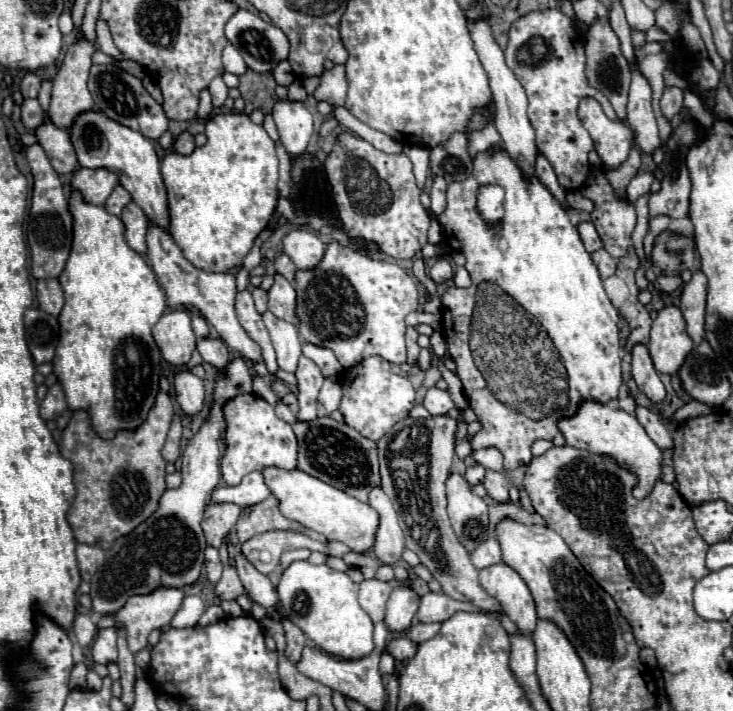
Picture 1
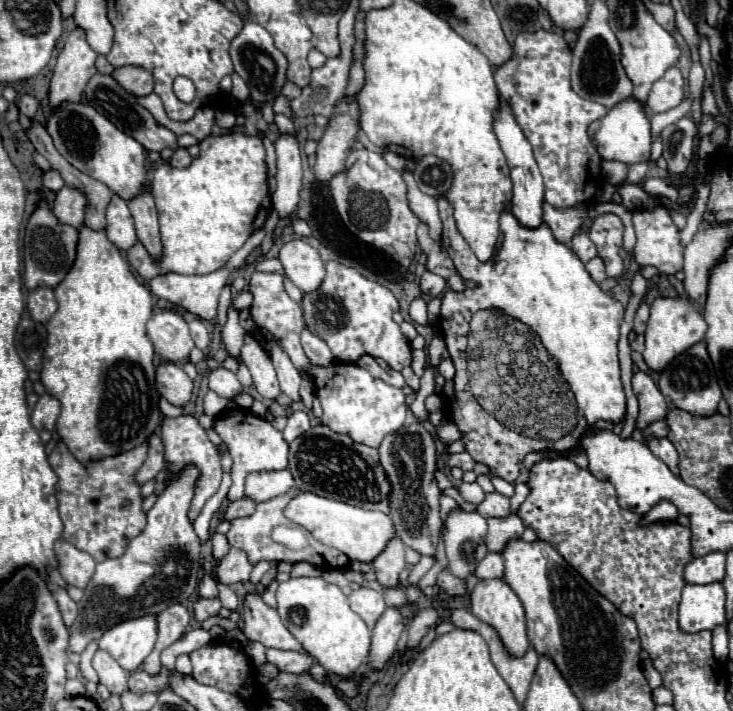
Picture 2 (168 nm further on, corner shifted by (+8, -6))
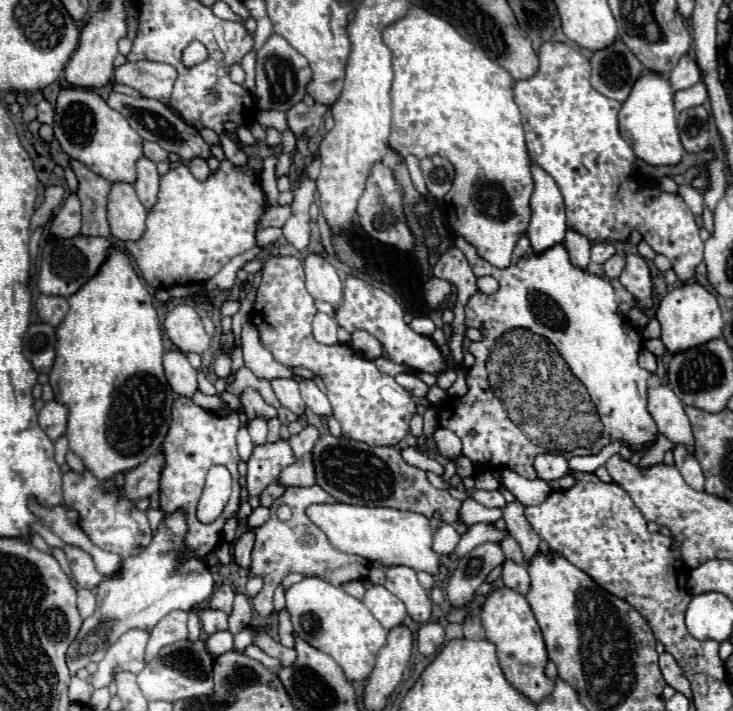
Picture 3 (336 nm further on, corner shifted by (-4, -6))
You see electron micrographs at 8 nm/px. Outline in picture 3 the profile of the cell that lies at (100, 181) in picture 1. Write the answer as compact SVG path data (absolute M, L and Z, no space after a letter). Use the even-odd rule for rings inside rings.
M72 192L66 202L62 204L62 208L58 210L50 234L58 236L58 238L72 238L76 234L80 234L80 226L82 226L82 212L80 212L80 198Z

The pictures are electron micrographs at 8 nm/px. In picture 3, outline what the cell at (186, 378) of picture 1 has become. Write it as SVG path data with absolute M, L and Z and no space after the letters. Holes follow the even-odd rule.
M166 352L164 354L164 372L168 378L170 388L178 394L178 396L186 396L192 398L194 392L198 390L198 380L196 380L196 370L190 366L186 354L182 352Z

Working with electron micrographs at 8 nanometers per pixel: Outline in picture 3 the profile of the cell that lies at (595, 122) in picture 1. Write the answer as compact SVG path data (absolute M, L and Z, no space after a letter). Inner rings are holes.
M644 72L644 76L634 84L628 100L622 104L622 110L618 116L620 128L630 132L634 156L644 160L646 164L652 164L652 166L678 164L684 154L684 148L678 138L676 110L674 110L672 98L674 98L674 92L672 92L666 76L660 76L654 72Z

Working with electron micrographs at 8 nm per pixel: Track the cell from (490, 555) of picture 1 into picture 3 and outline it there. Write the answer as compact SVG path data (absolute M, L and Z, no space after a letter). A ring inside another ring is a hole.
M506 560L502 564L502 582L504 582L504 586L508 586L520 594L526 594L530 588L526 564L516 564L512 560Z

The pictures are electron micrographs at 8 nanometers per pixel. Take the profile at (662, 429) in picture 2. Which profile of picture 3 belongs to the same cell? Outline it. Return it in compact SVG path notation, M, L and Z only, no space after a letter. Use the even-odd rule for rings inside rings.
M659 434L654 444L639 462L639 466L641 468L650 468L650 466L654 466L654 464L662 463L666 451L672 450L673 448L674 444L665 436Z

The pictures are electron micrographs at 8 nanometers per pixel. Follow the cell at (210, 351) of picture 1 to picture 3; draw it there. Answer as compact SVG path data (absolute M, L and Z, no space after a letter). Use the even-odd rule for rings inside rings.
M244 388L240 394L240 402L242 402L248 418L256 418L256 416L272 418L272 416L276 416L276 408L268 406L254 388Z

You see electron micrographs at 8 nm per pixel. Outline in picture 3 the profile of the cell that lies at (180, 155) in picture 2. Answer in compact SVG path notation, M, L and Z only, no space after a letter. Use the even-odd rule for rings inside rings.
M192 158L186 166L190 168L190 172L192 172L198 180L206 180L206 178L210 176L210 168L208 168L206 160L202 160L202 158Z

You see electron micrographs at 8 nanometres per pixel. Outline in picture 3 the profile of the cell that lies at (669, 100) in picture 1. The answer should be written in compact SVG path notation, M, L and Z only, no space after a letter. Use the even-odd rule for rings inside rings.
M682 56L678 66L670 72L670 86L674 92L686 90L700 80L700 68L690 56Z

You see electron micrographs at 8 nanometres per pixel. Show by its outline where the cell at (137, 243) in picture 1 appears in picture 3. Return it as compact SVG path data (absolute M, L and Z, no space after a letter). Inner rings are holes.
M116 182L108 194L108 222L110 232L122 242L140 240L146 230L146 210L136 198L132 184Z

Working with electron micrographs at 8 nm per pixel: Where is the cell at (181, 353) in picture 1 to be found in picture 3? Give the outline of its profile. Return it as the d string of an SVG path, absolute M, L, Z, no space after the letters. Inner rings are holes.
M180 304L168 312L164 320L164 330L172 344L184 354L202 354L210 346L210 338L204 332L200 316L188 304Z

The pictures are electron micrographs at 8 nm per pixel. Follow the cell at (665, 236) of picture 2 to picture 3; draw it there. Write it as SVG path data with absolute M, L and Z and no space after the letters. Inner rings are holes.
M544 42L538 58L538 72L526 80L514 82L514 100L522 112L530 160L542 166L556 180L564 198L568 226L584 234L590 242L626 240L630 230L638 230L656 254L662 254L672 262L678 280L690 280L696 266L702 262L704 250L694 214L678 194L662 192L653 183L639 183L634 172L636 156L632 154L630 144L618 132L618 110L622 104L602 96L590 86L588 58L582 56L574 46L566 42Z

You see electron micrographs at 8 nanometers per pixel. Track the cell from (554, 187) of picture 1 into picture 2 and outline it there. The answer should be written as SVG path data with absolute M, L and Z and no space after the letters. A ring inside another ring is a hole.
M544 204L544 222L552 230L554 238L562 244L568 244L568 240L572 240L576 232L580 232L584 216L586 216L584 206L558 210L558 208L552 208L550 204Z

